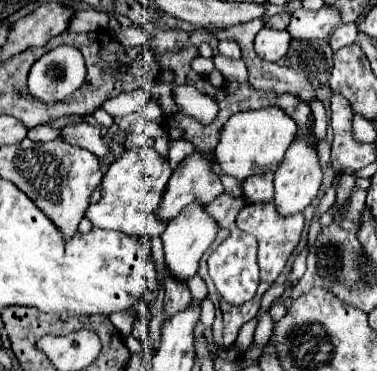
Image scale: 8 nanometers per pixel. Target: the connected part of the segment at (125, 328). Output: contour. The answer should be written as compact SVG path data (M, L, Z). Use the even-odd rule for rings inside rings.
M131 310L131 312L115 312L115 314L111 314L109 316L109 320L113 322L113 326L121 332L121 336L123 338L127 338L127 336L131 336L131 330L133 330L133 322L135 322L135 310Z

